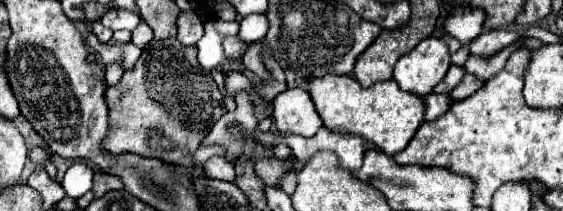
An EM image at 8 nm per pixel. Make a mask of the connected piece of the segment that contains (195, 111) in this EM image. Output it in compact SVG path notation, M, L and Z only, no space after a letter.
M173 37L151 41L135 67L123 73L115 89L107 89L105 95L109 105L109 135L103 147L109 153L135 153L189 169L193 169L191 155L201 145L201 139L225 113L217 83L197 63L197 49L183 47Z

